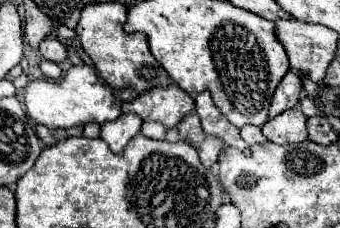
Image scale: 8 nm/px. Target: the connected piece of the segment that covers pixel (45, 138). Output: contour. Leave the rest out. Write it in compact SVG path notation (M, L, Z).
M38 125L36 133L38 133L38 137L40 137L40 141L44 145L54 145L54 143L58 143L62 139L68 139L68 137L74 137L74 135L82 135L82 125L80 127L70 127L70 129L56 129L56 131L52 131L52 129L44 127L44 125Z

